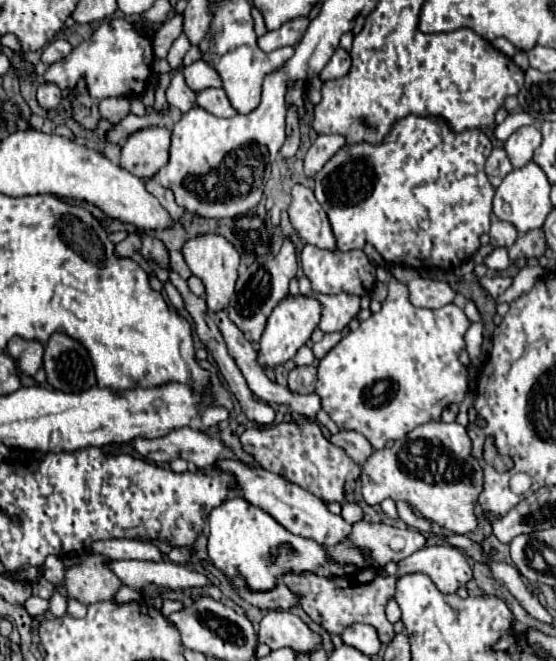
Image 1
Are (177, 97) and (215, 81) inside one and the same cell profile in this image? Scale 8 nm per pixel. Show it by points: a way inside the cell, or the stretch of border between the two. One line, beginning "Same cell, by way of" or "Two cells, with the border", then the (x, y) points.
Two cells, with the border (183, 66), (182, 73), (184, 76), (184, 81), (186, 82), (186, 85), (188, 85), (188, 87), (192, 89), (194, 93), (197, 94)

